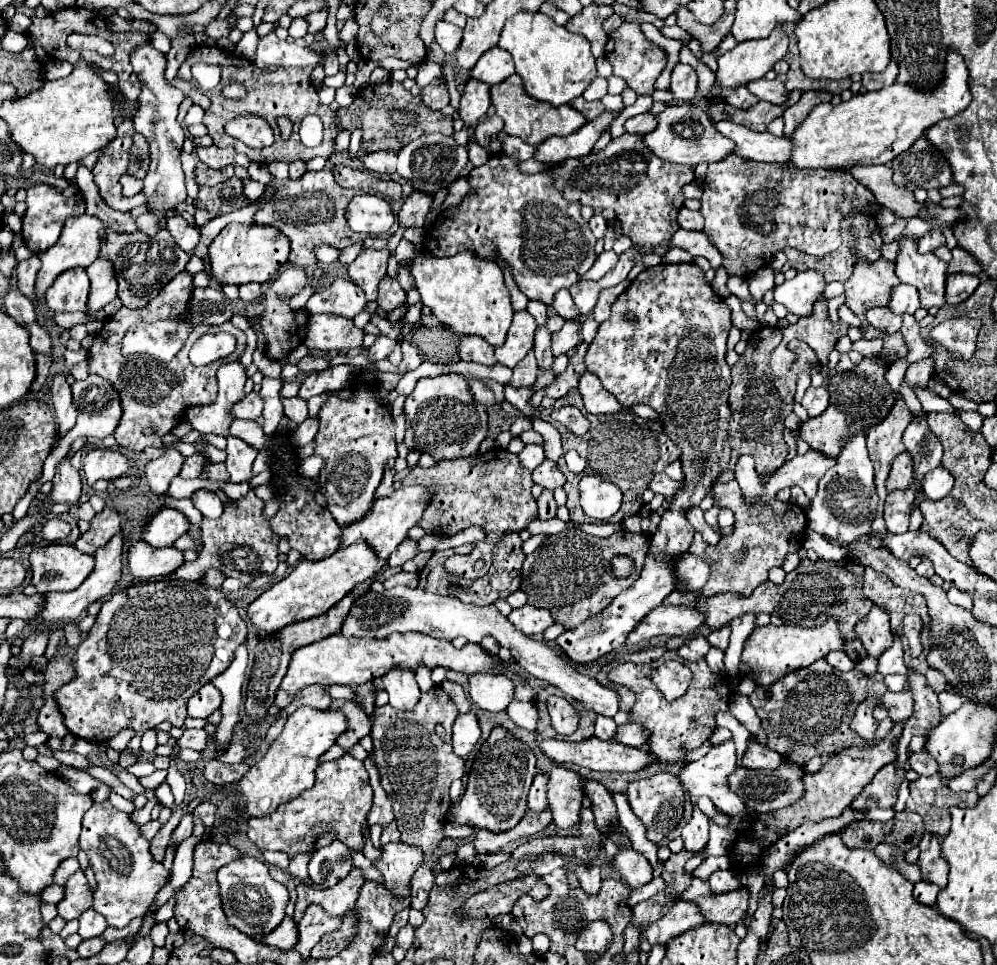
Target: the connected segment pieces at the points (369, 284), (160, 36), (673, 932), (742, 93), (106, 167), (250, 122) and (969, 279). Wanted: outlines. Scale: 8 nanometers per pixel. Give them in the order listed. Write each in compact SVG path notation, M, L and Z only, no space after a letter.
M387 248L383 250L363 250L355 262L347 268L347 276L351 282L355 282L367 298L373 302L377 300L379 292L379 282L387 274L387 262L391 258L391 252Z
M155 32L153 36L151 36L151 46L155 48L155 50L159 50L159 52L163 52L163 54L167 54L169 52L169 48L171 48L171 40L163 34L163 32Z
M679 900L663 918L645 926L641 934L655 946L657 942L669 942L671 938L685 934L687 930L697 928L701 924L705 924L705 916L701 914L699 906L695 902Z
M739 86L739 88L731 90L725 100L727 100L727 104L731 104L731 106L735 106L735 108L749 108L749 106L757 104L755 94L751 94L751 92L747 90L747 86Z
M117 118L117 138L105 146L105 154L99 158L99 162L93 168L93 180L99 188L101 198L115 210L129 212L137 206L145 206L147 198L143 194L137 194L133 198L125 198L121 194L121 184L119 178L127 172L129 164L129 148L131 148L131 138L135 134L133 122L129 118Z
M241 116L225 126L229 136L237 136L249 148L267 148L273 144L273 130L263 118L257 116Z
M949 274L947 278L947 304L961 304L961 300L967 300L975 288L979 286L981 278L973 274Z

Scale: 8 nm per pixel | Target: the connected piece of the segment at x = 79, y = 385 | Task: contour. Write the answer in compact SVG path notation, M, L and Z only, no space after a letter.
M89 374L87 380L83 382L75 382L73 384L73 404L79 410L77 416L77 426L61 440L61 450L67 452L67 448L71 446L71 442L79 436L93 436L93 438L107 438L115 432L119 420L121 420L121 398L119 392L101 376L93 376Z

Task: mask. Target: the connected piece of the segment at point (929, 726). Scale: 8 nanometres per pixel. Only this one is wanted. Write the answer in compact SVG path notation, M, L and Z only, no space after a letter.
M907 668L907 678L909 678L909 688L911 694L915 698L915 712L913 716L904 724L903 733L898 746L898 758L896 764L899 768L903 768L907 762L907 746L911 738L917 734L927 736L939 722L941 722L941 714L939 714L939 700L937 694L929 688L925 676L921 676L919 672Z

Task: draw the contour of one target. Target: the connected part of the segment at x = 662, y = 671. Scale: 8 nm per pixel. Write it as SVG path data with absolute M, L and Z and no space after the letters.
M667 661L651 672L653 684L667 701L683 696L691 682L691 670L678 661Z

